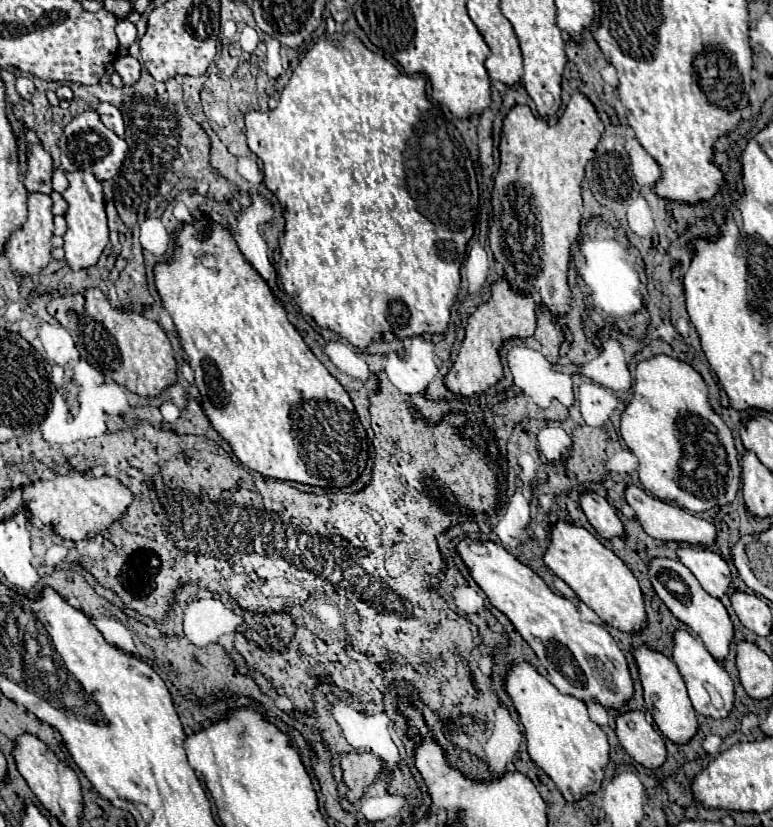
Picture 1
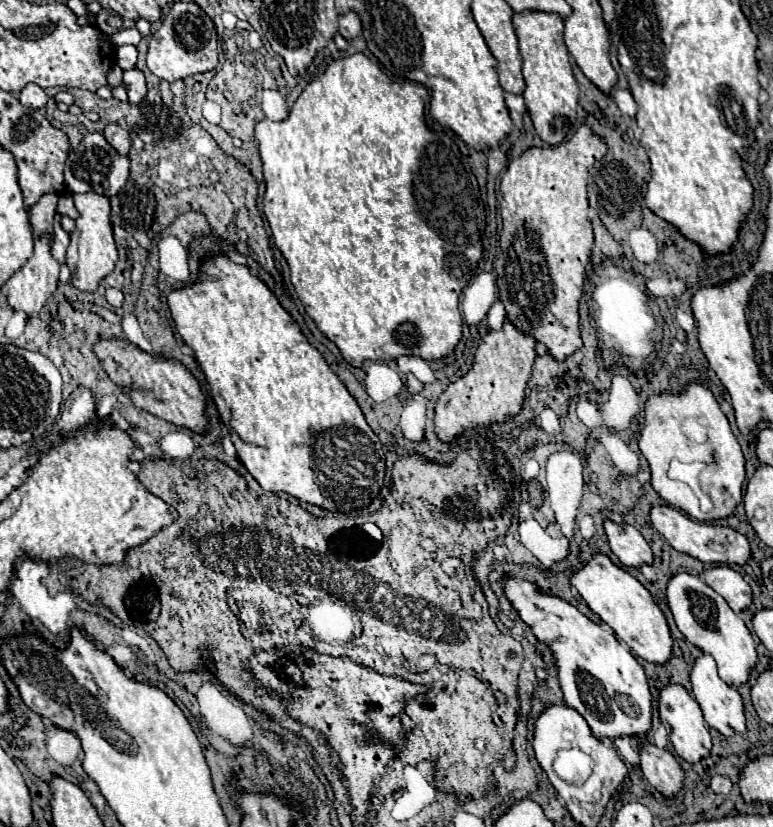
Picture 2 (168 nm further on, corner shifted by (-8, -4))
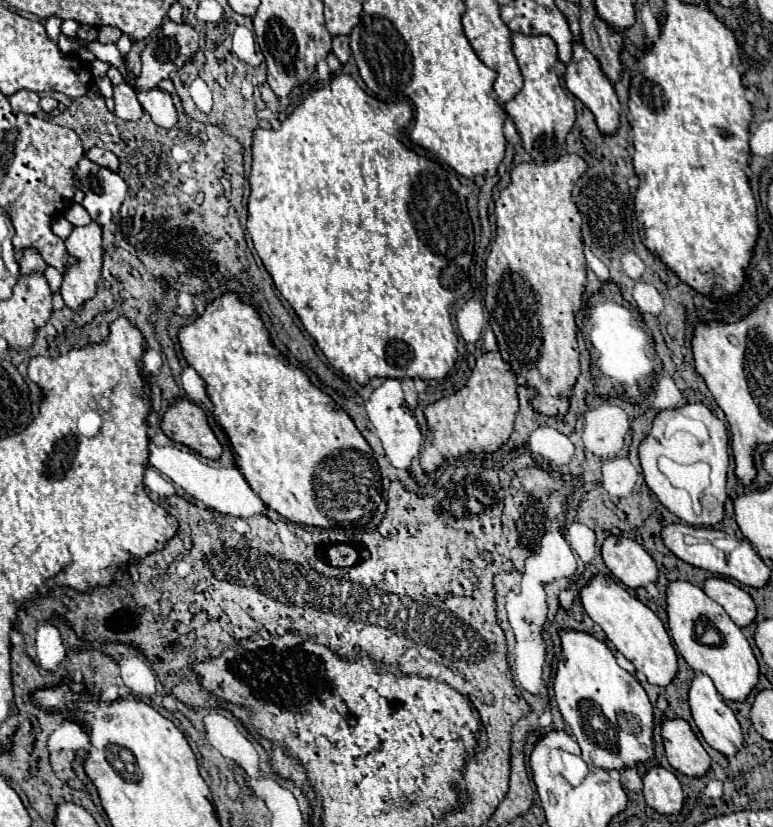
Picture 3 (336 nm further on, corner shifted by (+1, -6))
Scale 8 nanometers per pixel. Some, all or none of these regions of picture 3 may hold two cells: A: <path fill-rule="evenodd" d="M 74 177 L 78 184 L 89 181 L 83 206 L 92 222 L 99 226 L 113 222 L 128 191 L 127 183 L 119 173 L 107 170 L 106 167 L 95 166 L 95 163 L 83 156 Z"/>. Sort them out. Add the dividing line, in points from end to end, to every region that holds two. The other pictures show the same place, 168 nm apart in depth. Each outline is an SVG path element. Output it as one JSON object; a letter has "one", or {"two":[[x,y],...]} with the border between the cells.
{"A":"one"}

